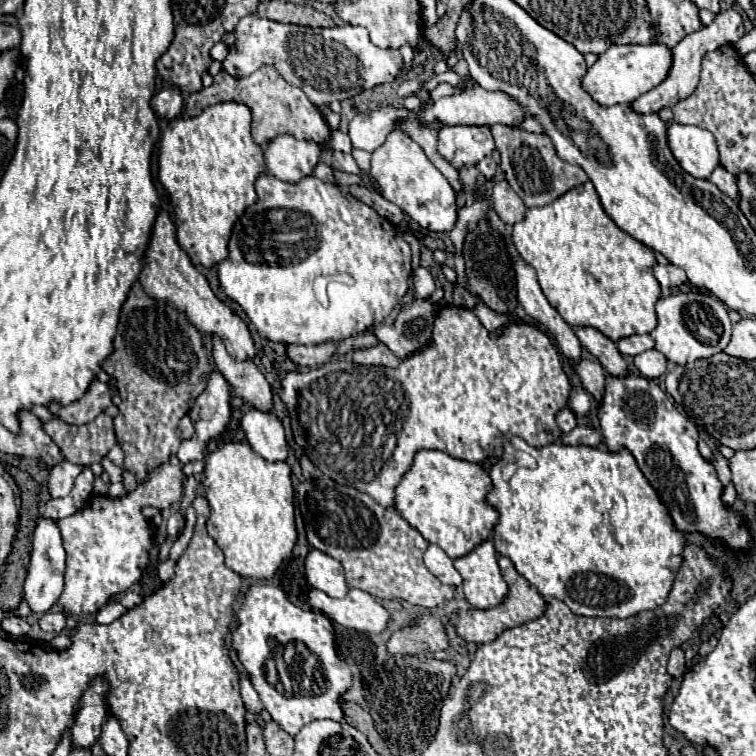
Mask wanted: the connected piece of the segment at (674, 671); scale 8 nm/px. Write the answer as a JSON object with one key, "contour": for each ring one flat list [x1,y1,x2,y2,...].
{"contour":[[675,648,669,656,669,664,667,664,667,672,677,678,677,676,683,676,685,672,685,656,683,656,683,650,681,648]]}

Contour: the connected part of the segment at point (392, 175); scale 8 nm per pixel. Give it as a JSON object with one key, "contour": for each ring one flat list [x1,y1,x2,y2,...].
{"contour":[[393,130,371,156,371,178,377,180,381,194,409,214,421,228,431,232,449,232,457,222,455,190,447,178,429,162,425,152,403,132]]}

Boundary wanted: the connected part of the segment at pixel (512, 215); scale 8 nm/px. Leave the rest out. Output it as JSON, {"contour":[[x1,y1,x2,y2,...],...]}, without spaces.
{"contour":[[499,180,493,184,493,192,491,192,491,200,493,200,493,208,499,214,499,218,505,224,515,224,519,220,525,218,525,204,521,202,521,198,513,192,513,188,509,186,507,180]]}

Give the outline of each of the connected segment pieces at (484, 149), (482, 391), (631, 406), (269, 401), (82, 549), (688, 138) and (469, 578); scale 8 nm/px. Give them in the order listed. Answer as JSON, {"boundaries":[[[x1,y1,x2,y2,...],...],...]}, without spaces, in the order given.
{"boundaries":[[[443,126,439,130,439,154,457,170,481,162,495,150,487,126]],[[447,306,443,310,439,310,437,318,435,318,435,326,433,326,433,344,421,352,415,352,411,354,409,358,405,358,401,362,399,368,385,368,385,366,361,366,361,364,353,364,351,360,351,354,345,354,341,358,333,358,331,362,323,364,321,368,317,370,311,370,307,374,301,374,301,372,291,372,283,378,281,382,281,400,285,402,287,410,289,410,289,416,291,416,291,430,293,430,293,436,295,436,295,442,305,450,305,454,311,458,311,462,323,470,323,474,331,480,335,480,337,484,341,484,341,480,349,480,349,484,353,484,359,492,365,492,369,494,377,504,385,506,385,508,393,508,395,506,395,486,399,484,399,480,403,478,403,474,411,468,413,464,413,456,419,452,419,450,425,450,425,448,437,448,441,452,447,452,455,458,461,458,461,460,467,460,467,462,479,462,483,464,485,460,489,458,501,458,503,454,503,444,505,440,513,438,513,436,519,436,523,438,527,444,535,446,535,448,541,448,541,446,549,446,553,444,555,440,559,440,561,436,561,430,555,422,555,414,567,406,567,400,569,400,569,392,571,392,571,386,569,386,569,380,567,380,567,374,563,372,563,366,561,366,561,358,559,358,559,352,555,350,555,346,551,344,549,336,545,332,541,332,539,328,531,326,531,324,523,324,523,322,511,322,508,325,508,334,505,336,505,344,500,344,498,340,495,340,487,330,485,326,479,322,479,318,473,314,473,310,467,310,467,308,457,308,457,306]],[[605,374,605,394,597,416,607,448,619,452,625,446,635,456,641,472,669,508,677,530,699,530,733,550,751,550,751,534,743,526,741,512,733,512,723,504,723,486,717,478,717,470,697,448,697,426,673,406,673,400,659,384,637,374]],[[213,336,213,358,219,372,227,378,233,392,243,398,243,402,263,412,269,412,273,408,273,392,265,376,257,370,253,362,233,360,227,354,219,336]],[[173,456,169,462,155,468,149,478,125,498,113,500,101,494,93,494,89,506,57,522,67,552,65,588,57,602,67,614,95,614,109,602,111,596,127,592,141,578,145,566,149,564,151,550,149,520,141,514,141,508,155,504,155,508,167,510,173,502,179,502,183,494,181,470,181,462,177,456]],[[671,124,667,130,669,148,681,168,695,178,709,180,711,172,719,166,719,152,715,136,699,126]],[[491,540,479,544,471,554,457,558,455,568,463,576,465,598,471,606,489,610,507,598,509,586,501,576,497,552]]]}

